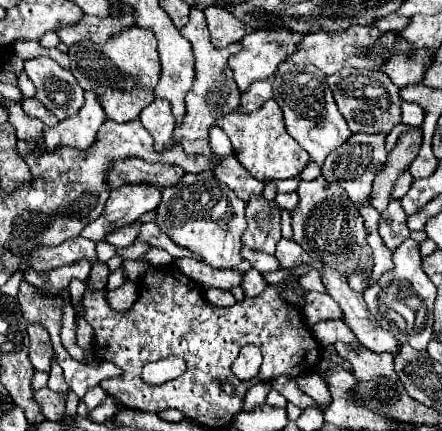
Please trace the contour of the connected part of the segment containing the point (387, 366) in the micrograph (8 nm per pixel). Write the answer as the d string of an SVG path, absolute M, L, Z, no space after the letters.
M341 341L335 343L335 353L351 365L351 375L355 379L373 379L377 375L389 377L397 381L393 371L393 355L391 353L373 353L363 345L345 345Z

